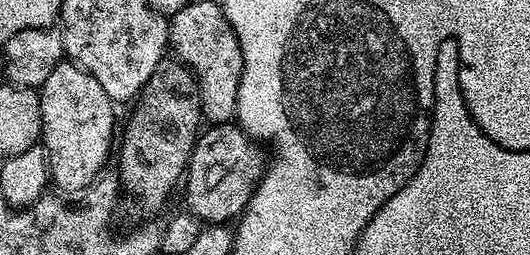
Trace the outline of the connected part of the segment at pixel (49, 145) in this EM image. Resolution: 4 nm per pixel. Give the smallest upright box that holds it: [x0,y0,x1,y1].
[40,60,118,191]

